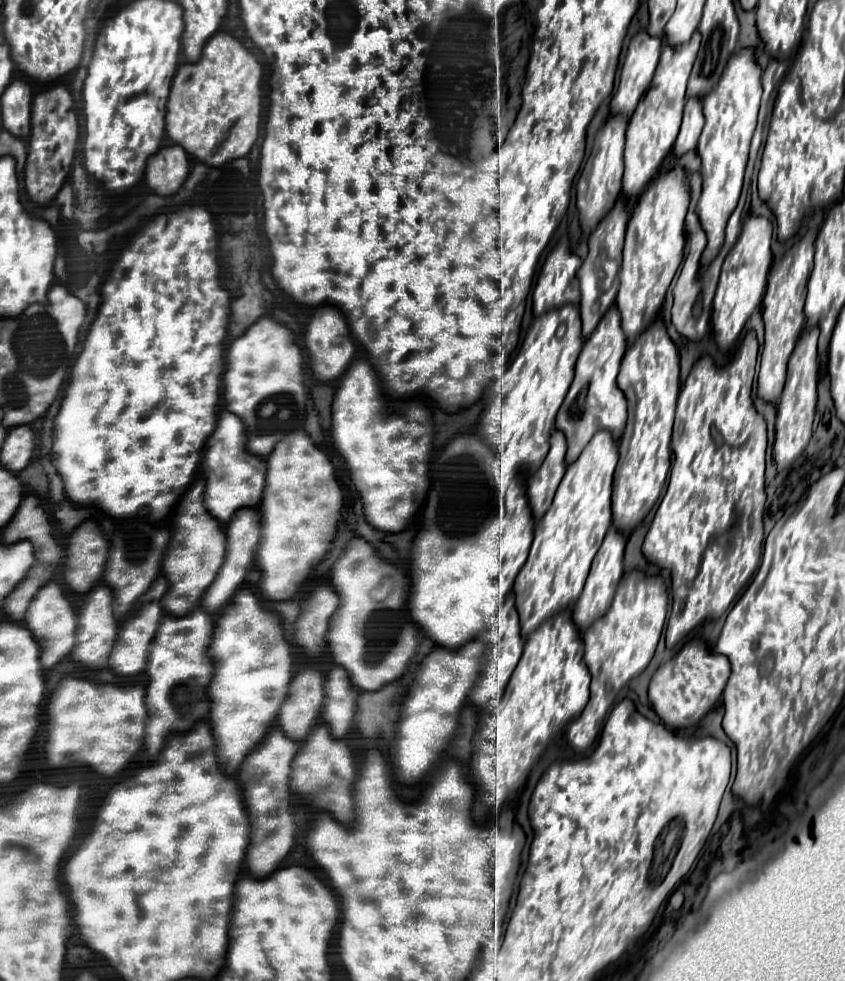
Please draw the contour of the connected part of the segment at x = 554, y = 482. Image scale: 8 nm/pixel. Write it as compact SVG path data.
M553 430L549 442L551 442L549 454L539 466L539 470L531 474L527 488L527 496L535 520L539 520L541 514L545 514L545 510L549 508L549 502L553 500L553 494L565 474L565 450L567 450L565 436L559 430Z

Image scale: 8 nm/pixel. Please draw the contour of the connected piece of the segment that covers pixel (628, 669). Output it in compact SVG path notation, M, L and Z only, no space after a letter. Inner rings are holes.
M631 570L619 580L609 610L583 632L583 660L591 674L591 698L583 712L567 724L565 734L573 748L587 750L601 732L613 704L609 684L625 684L629 678L639 676L653 658L667 616L667 600L667 588L661 576L645 576L641 570Z

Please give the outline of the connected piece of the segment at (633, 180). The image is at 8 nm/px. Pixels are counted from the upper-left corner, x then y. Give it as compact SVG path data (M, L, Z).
M699 30L693 32L691 40L681 46L665 44L661 48L661 62L657 64L653 82L641 102L637 104L633 116L629 118L627 126L627 142L625 142L625 178L623 178L623 194L625 196L639 196L641 190L653 180L657 174L663 158L673 148L673 142L679 134L683 106L685 106L685 88L691 74L691 66L695 62L699 50L701 34Z

